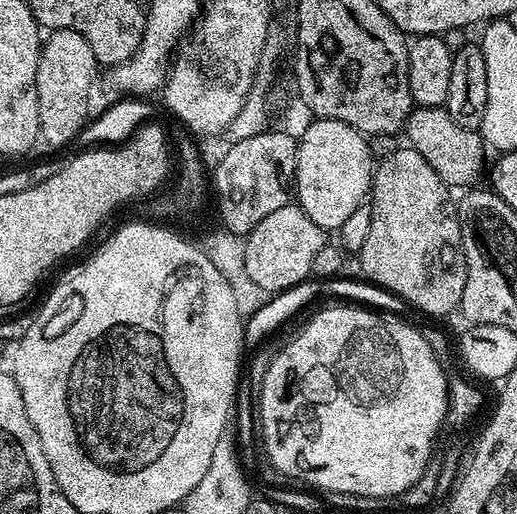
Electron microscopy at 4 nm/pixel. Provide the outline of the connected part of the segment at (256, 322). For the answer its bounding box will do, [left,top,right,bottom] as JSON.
[245,280,409,347]

